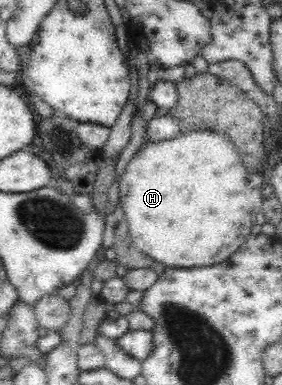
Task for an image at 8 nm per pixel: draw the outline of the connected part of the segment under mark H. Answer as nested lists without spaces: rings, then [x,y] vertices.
[[[198,130],[176,138],[147,141],[127,163],[118,192],[134,247],[167,267],[190,269],[223,262],[238,250],[257,224],[256,214],[262,211],[264,185],[262,172],[246,172],[234,144],[224,135]]]

